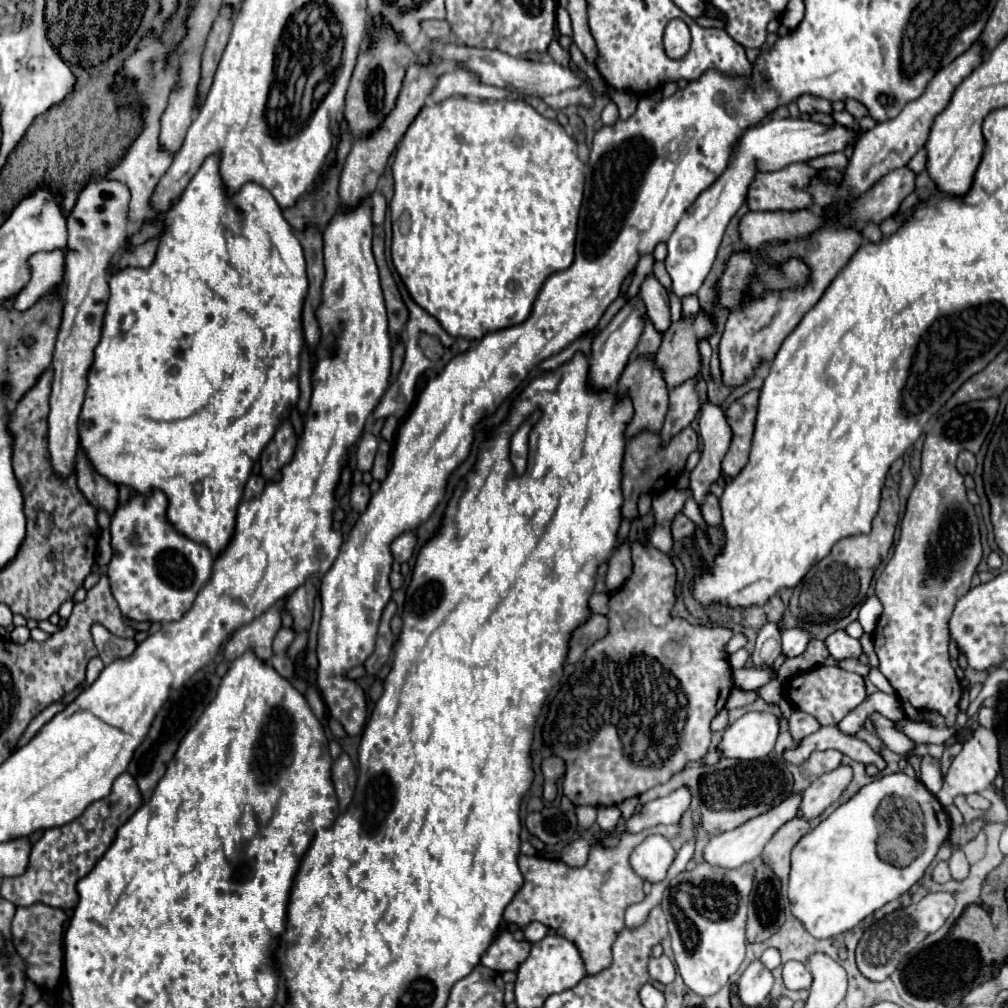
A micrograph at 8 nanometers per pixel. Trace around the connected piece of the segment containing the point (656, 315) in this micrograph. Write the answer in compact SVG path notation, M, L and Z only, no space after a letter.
M646 278L642 288L640 288L640 294L644 298L644 304L646 304L646 310L648 310L648 318L650 322L654 324L654 328L664 334L672 320L670 320L670 304L668 304L668 292L664 290L664 286L654 278Z

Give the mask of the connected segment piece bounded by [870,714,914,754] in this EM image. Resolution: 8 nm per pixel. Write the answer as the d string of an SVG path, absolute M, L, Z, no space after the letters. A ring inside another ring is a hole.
M872 714L870 718L874 720L874 724L876 724L876 728L878 728L880 740L882 740L892 752L906 754L906 752L910 752L910 750L914 748L914 742L912 742L908 736L904 736L904 734L894 726L892 720L884 718L882 714Z

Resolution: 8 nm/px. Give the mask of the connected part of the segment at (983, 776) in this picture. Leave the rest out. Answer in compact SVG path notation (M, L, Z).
M980 726L978 730L972 732L972 738L964 742L962 752L952 760L952 766L950 766L946 778L944 778L944 786L936 794L936 798L940 800L942 806L950 806L958 794L982 792L982 790L986 790L994 782L998 770L1000 770L1000 762L998 762L998 738L996 738L996 734L992 730Z

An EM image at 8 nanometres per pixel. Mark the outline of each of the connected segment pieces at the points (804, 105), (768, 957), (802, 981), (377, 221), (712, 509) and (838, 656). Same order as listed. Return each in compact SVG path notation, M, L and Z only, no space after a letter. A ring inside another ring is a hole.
M802 96L798 100L798 108L804 114L814 114L814 112L824 112L824 114L832 114L832 104L828 100L822 98L814 98L814 96Z
M768 948L768 950L762 954L762 958L760 958L760 960L764 962L764 966L766 966L766 968L774 970L776 966L780 966L780 952L778 952L776 948Z
M790 960L784 964L784 972L782 972L784 984L788 990L808 990L812 984L812 974L808 970L806 964Z
M376 191L371 195L372 204L372 221L374 225L381 225L385 221L387 202L383 195Z
M706 496L704 504L702 504L702 516L706 520L706 524L714 526L714 528L722 528L722 516L720 516L720 502L716 496Z
M846 630L832 632L826 640L828 652L834 656L834 660L844 660L844 658L858 658L862 654L862 646L856 638L850 638Z

